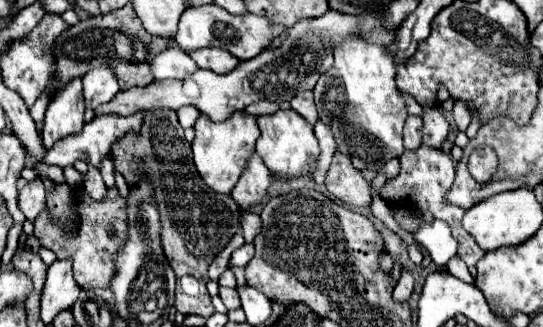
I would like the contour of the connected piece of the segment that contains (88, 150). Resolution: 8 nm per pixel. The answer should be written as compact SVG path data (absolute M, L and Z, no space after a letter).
M136 112L132 116L96 116L92 122L84 124L84 130L80 134L58 140L54 144L54 148L50 148L46 152L44 162L64 168L64 166L72 166L76 160L90 160L90 164L100 168L102 158L112 154L112 140L120 140L128 132L140 132L140 122L142 120L144 120L144 112Z

